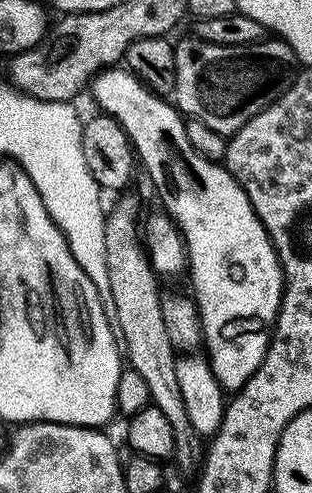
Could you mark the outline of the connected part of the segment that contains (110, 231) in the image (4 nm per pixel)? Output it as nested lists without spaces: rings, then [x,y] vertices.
[[[129,195],[118,196],[121,198],[118,199],[117,206],[110,208],[105,218],[105,254],[109,276],[107,297],[111,302],[112,316],[115,318],[115,329],[123,346],[128,368],[143,375],[152,404],[162,409],[171,423],[175,462],[177,461],[181,469],[196,470],[203,460],[203,441],[189,426],[183,395],[179,395],[179,379],[175,379],[178,354],[167,335],[167,327],[163,324],[162,292],[157,289],[158,276],[153,272],[139,240],[137,201],[133,197],[125,196]]]

